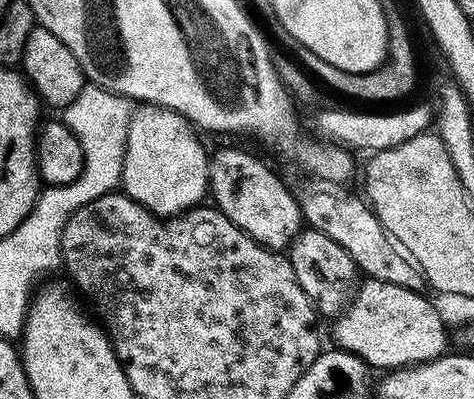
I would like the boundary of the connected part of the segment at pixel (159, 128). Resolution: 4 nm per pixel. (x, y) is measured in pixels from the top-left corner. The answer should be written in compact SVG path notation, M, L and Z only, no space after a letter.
M141 103L137 108L140 109L133 111L126 123L119 181L124 195L161 218L178 216L197 207L210 192L209 157L204 154L193 125L176 112L155 104Z

